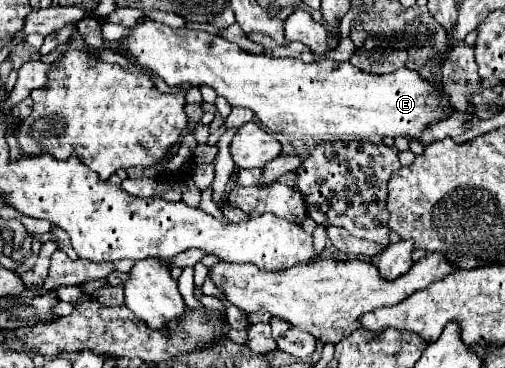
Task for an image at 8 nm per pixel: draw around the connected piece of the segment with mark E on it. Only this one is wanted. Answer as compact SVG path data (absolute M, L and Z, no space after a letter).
M141 21L131 29L131 35L121 41L129 49L129 53L151 71L155 71L167 85L177 87L183 83L191 85L209 85L217 91L217 95L225 97L233 107L247 107L255 113L255 117L265 125L265 129L273 133L281 133L291 139L301 137L317 137L325 141L325 137L407 137L421 139L425 127L449 119L453 115L451 101L443 87L435 87L431 81L421 77L417 71L397 69L387 75L365 73L351 63L337 63L333 59L325 59L321 63L303 63L299 59L277 59L271 55L251 55L241 51L235 43L209 35L203 31L191 29L171 29L159 21Z

